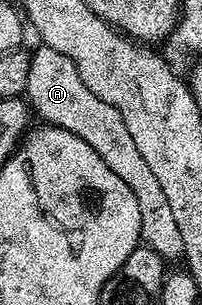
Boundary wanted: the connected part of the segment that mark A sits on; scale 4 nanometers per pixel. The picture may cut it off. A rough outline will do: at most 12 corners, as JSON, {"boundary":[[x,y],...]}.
{"boundary":[[57,49],[30,52],[26,102],[133,189],[140,240],[165,261],[181,229],[121,113]]}

